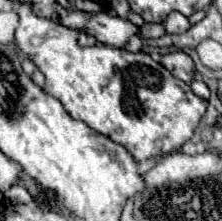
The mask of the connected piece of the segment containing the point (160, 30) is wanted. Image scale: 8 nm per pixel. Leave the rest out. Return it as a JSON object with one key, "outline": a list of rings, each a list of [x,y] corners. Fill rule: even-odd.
{"outline":[[[145,22],[145,24],[139,28],[137,36],[139,36],[139,38],[161,38],[161,36],[165,36],[165,26],[159,24],[159,22],[157,22],[157,24]]]}

